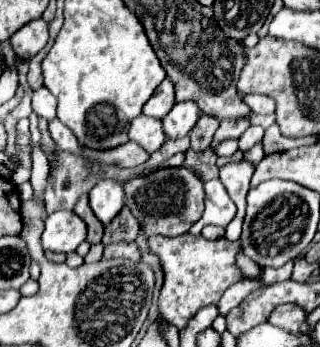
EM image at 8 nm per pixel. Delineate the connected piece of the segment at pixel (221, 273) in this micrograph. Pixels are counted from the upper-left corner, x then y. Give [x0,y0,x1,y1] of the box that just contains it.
[148,234,244,328]

